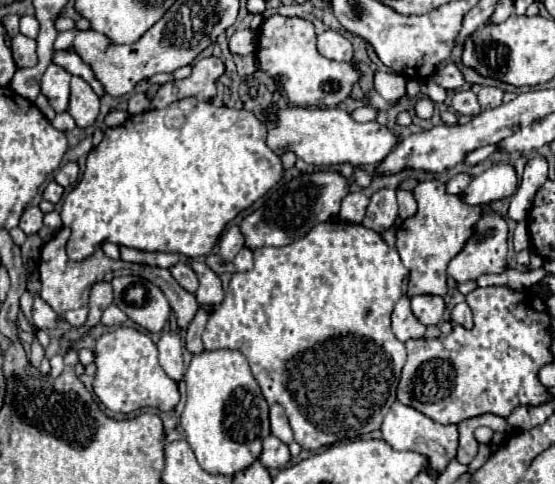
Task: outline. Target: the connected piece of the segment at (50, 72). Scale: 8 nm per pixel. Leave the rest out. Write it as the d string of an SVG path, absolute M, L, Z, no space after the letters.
M49 65L41 79L41 93L49 99L49 105L55 109L55 113L67 111L69 105L69 83L71 75L57 65Z

